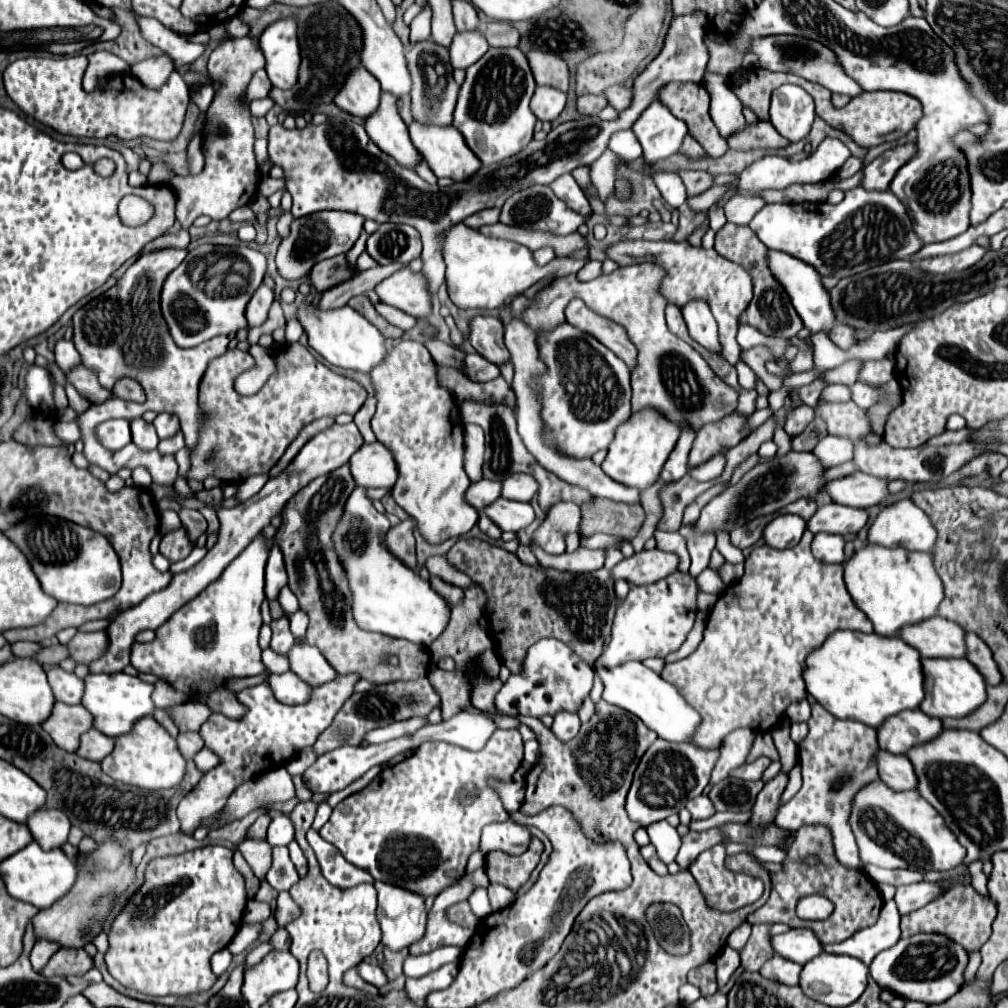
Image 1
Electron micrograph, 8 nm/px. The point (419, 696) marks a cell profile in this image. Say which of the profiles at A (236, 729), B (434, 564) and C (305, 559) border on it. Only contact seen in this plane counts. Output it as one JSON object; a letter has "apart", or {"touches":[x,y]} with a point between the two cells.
{"A":{"touches":[332,719]},"B":"apart","C":{"touches":[401,680]}}

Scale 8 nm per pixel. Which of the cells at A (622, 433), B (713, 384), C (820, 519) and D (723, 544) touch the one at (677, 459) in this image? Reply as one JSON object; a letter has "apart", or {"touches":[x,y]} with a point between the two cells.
{"A":{"touches":[670,452]},"B":{"touches":[690,426]},"C":"apart","D":"apart"}

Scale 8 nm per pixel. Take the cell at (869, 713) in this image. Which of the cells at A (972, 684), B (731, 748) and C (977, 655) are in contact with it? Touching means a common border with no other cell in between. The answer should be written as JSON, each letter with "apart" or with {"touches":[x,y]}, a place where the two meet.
{"A":{"touches":[922,683]},"B":"apart","C":"apart"}

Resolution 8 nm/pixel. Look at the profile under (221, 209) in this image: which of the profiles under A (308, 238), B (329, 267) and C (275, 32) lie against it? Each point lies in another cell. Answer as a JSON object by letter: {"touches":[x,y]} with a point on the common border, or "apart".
{"A":"apart","B":"apart","C":{"touches":[262,54]}}

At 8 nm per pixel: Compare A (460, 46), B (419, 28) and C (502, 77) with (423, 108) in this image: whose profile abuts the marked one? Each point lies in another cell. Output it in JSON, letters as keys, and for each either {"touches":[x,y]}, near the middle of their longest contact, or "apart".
{"A":{"touches":[449,59]},"B":{"touches":[419,42]},"C":{"touches":[455,105]}}

